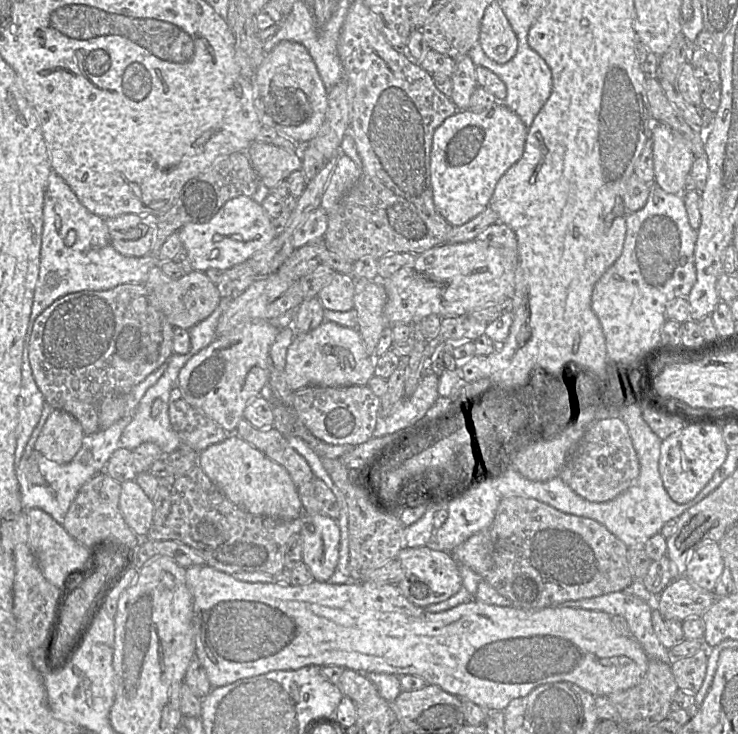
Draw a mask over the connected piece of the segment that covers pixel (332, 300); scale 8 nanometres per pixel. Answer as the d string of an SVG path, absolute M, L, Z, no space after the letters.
M335 273L317 298L326 310L346 312L354 307L354 292L355 278L352 275Z

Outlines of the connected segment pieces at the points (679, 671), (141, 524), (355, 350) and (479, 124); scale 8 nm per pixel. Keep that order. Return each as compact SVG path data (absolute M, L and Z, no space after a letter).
M708 648L679 660L673 660L671 670L679 690L695 695L705 678Z
M135 480L121 483L119 507L132 531L146 537L153 522L153 502Z
M324 321L306 334L296 334L287 350L284 371L292 391L306 387L365 386L374 376L375 356L368 354L356 328Z
M503 102L481 113L458 111L435 130L430 154L433 202L451 226L469 222L490 205L498 181L522 158L527 135L528 127Z

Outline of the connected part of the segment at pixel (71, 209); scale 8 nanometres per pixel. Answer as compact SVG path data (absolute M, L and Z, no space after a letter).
M51 172L43 199L43 231L40 254L40 271L34 292L31 322L53 302L68 294L80 291L106 291L123 284L145 283L157 258L148 254L142 257L124 256L111 244L106 219L90 212L81 204L69 185L55 172Z

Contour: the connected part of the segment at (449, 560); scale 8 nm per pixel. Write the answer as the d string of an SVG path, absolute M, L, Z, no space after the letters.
M429 546L403 548L398 556L404 576L397 588L414 605L426 608L432 604L442 602L462 587L459 563L450 552L435 550Z

